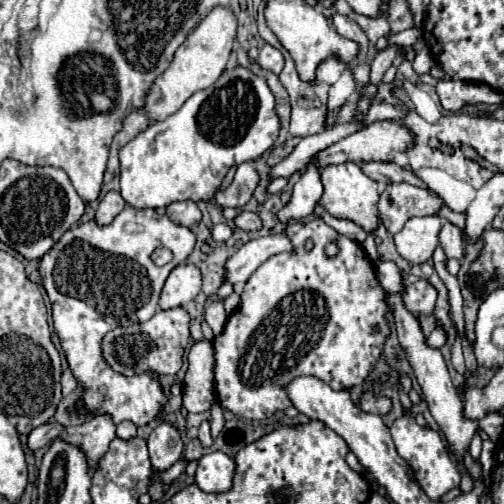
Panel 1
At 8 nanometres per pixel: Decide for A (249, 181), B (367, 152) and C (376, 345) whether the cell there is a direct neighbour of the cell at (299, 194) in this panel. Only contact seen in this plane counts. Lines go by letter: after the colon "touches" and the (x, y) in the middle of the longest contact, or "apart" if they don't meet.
A: apart
B: touches (317, 163)
C: touches (299, 220)

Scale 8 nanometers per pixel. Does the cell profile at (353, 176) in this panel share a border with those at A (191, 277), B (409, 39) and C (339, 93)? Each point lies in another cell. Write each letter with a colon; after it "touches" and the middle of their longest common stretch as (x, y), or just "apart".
A: apart
B: apart
C: apart

